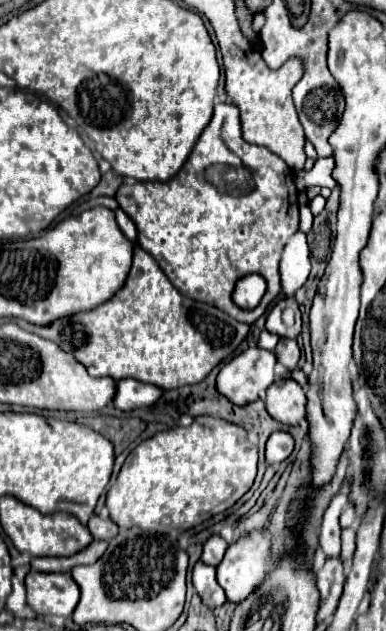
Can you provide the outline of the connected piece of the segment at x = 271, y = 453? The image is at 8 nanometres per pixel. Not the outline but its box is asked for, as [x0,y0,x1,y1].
[266,431,294,465]

